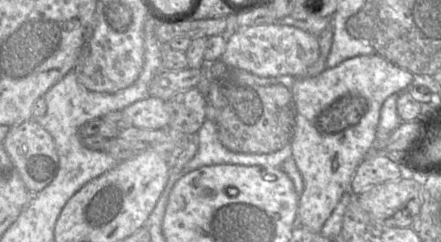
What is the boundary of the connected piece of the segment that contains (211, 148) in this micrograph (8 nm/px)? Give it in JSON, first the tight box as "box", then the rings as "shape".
{"box":[196,119,292,167],"shape":[[[205,119],[196,139],[198,147],[201,147],[200,161],[202,161],[202,166],[236,164],[281,167],[286,159],[292,157],[291,143],[270,154],[244,154],[230,151],[220,142],[217,126],[211,119]]]}

